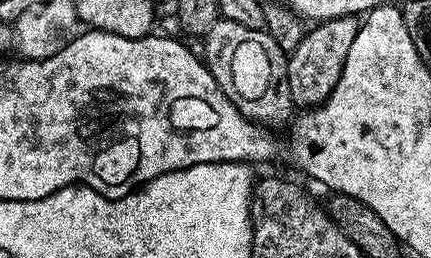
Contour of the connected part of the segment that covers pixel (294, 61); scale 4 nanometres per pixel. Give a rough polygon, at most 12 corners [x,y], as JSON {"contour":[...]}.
{"contour":[[357,16],[314,23],[288,53],[298,109],[335,90]]}

